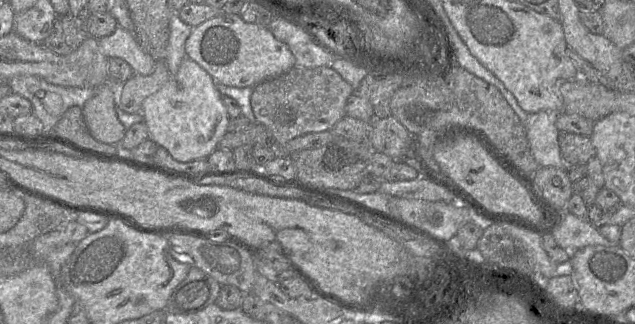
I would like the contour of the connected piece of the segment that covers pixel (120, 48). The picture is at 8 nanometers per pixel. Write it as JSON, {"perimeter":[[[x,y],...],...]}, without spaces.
{"perimeter":[[[118,25],[114,32],[98,39],[101,52],[107,57],[117,57],[126,61],[135,74],[150,75],[156,65],[156,59],[146,53],[132,33]]]}

